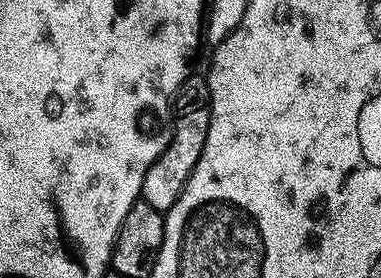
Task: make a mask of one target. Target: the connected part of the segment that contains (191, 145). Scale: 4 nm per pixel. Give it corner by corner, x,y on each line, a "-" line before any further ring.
187,77
181,87
181,97
186,97
190,107
174,122
174,131
168,134
168,141
164,152
160,152
158,159
144,172
144,184
140,195
141,201
152,204
152,208
163,212
172,208
176,200
180,200
180,192
184,192
184,184
192,176
192,168
196,168
196,160
200,160
200,152
204,152
204,140
208,140
208,124
210,123
210,107
206,101
208,87
205,77

